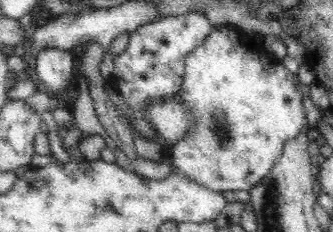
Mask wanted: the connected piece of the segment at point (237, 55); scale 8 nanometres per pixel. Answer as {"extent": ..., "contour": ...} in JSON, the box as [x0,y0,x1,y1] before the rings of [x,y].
{"extent":[169,23,310,191],"contour":[[[231,23],[217,25],[204,44],[197,46],[185,59],[180,97],[194,119],[185,136],[172,146],[169,157],[177,173],[211,191],[249,191],[267,176],[281,156],[285,142],[293,140],[303,130],[310,130],[299,76],[289,71],[279,59],[257,48],[261,46],[260,40],[256,39],[259,43],[255,46],[253,34],[243,27]]]}

